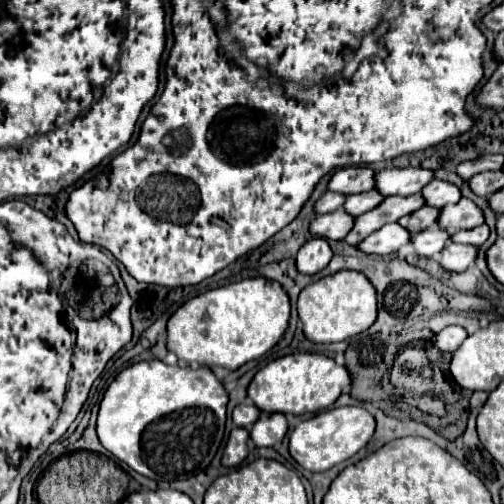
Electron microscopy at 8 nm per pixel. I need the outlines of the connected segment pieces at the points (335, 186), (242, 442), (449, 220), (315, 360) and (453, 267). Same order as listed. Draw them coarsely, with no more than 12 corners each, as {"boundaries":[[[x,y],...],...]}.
{"boundaries":[[[369,167],[339,169],[329,189],[345,195],[375,189]],[[235,427],[223,451],[221,463],[237,467],[247,457],[249,431]],[[465,197],[443,207],[439,225],[451,233],[485,223],[483,211]],[[303,351],[259,369],[247,395],[261,411],[327,409],[351,377]],[[447,243],[441,267],[465,271],[477,259],[477,247]]]}

